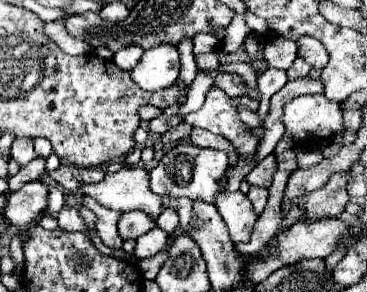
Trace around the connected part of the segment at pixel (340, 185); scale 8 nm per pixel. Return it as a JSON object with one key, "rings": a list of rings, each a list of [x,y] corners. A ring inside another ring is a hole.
{"rings":[[[335,174],[331,182],[327,182],[323,188],[303,194],[303,218],[327,218],[327,216],[339,216],[349,202],[349,194],[345,190],[349,180],[349,174]]]}

